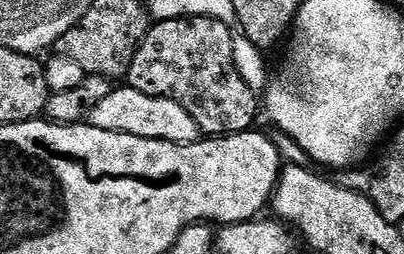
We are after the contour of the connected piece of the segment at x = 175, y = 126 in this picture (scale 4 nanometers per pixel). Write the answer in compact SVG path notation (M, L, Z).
M126 86L116 87L109 94L109 98L104 98L94 107L89 122L97 130L133 134L141 138L164 140L174 144L194 144L201 136L197 122L189 118L189 110L185 110L185 106L177 106L177 102L169 98L141 94Z

